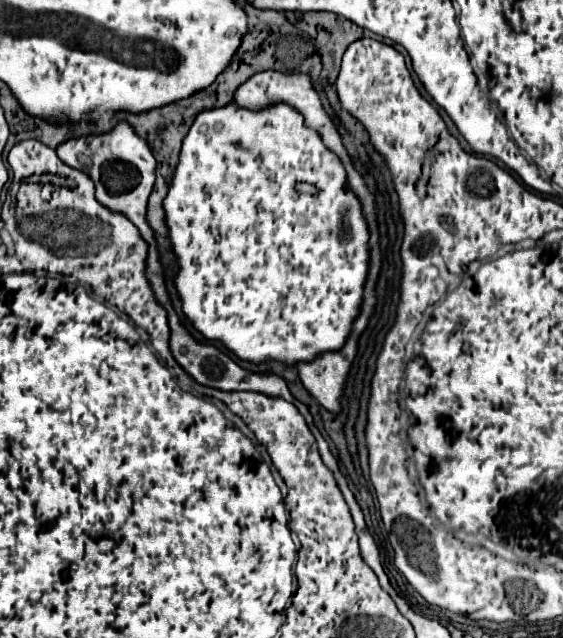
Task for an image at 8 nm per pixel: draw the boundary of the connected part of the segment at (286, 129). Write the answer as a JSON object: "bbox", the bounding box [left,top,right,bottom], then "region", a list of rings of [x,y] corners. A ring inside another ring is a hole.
{"bbox":[164,103,368,367],"region":[[[230,103],[226,107],[202,111],[188,135],[184,137],[178,165],[168,189],[168,195],[164,199],[164,215],[166,215],[166,227],[168,227],[168,239],[170,249],[176,257],[178,271],[174,275],[174,285],[182,301],[182,313],[186,319],[194,325],[196,331],[200,331],[208,341],[220,341],[226,349],[236,353],[238,359],[260,365],[260,363],[282,363],[286,367],[296,367],[298,363],[308,363],[328,351],[340,351],[344,347],[346,339],[350,337],[352,323],[356,315],[360,315],[360,303],[364,299],[364,279],[368,277],[368,223],[362,213],[362,203],[356,197],[356,193],[348,187],[346,169],[342,161],[324,147],[320,133],[316,129],[310,129],[304,125],[304,115],[290,107],[288,103],[274,103],[260,111],[250,111],[244,107],[238,107],[236,103]],[[252,283],[280,283],[280,291],[274,293],[274,297],[268,297],[266,287],[252,289]]]}

